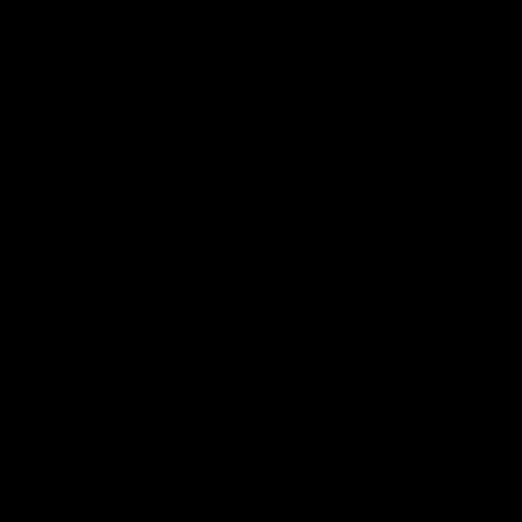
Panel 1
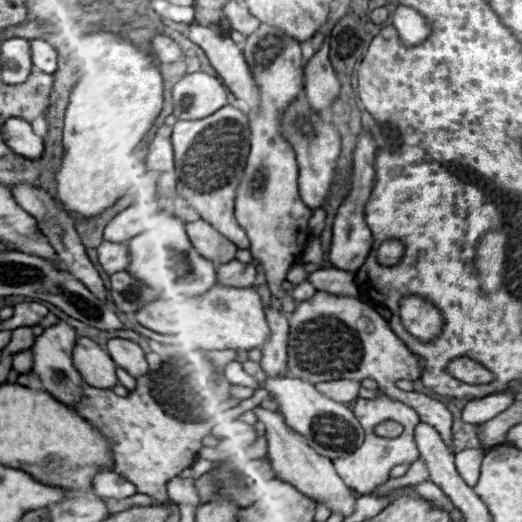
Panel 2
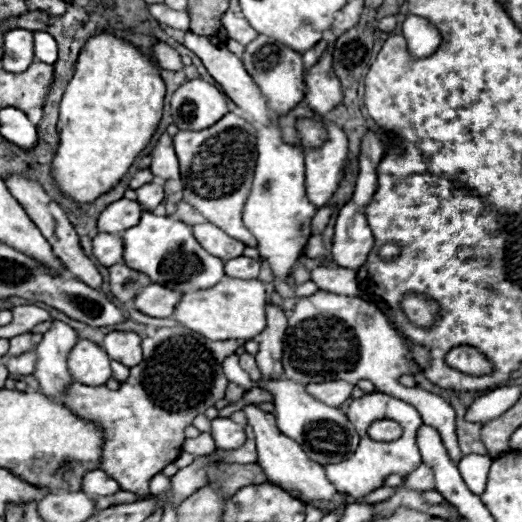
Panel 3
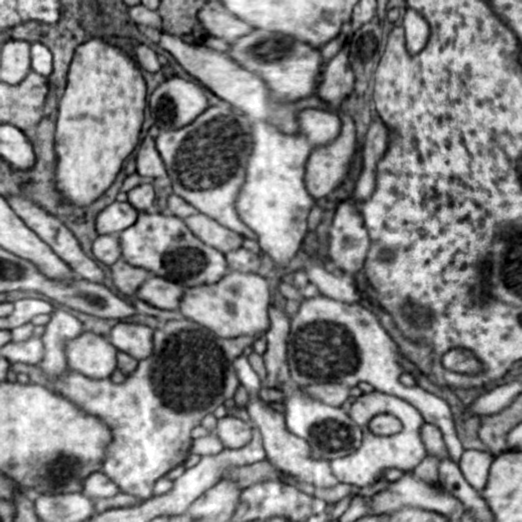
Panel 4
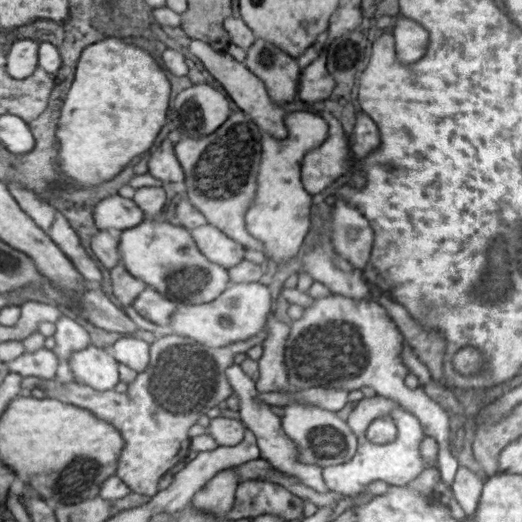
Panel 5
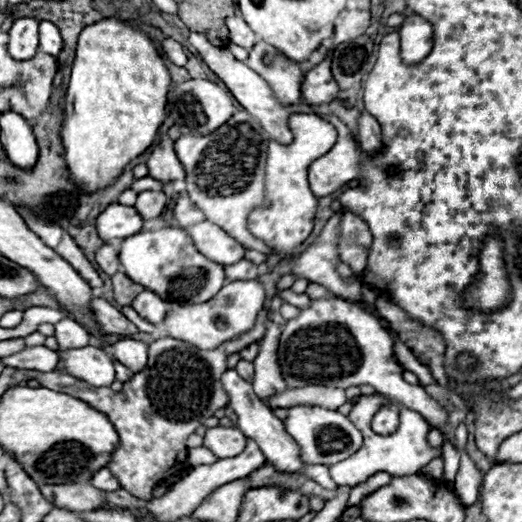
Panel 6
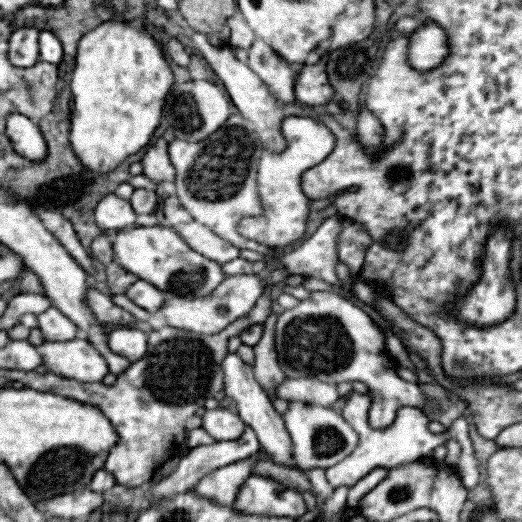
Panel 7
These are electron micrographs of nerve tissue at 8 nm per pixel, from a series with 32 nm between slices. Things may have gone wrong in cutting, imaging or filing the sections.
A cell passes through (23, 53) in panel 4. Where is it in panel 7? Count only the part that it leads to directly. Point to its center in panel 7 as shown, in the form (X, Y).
(24, 46)

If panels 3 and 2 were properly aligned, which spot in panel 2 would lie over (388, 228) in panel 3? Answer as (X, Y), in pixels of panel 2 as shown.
(388, 226)

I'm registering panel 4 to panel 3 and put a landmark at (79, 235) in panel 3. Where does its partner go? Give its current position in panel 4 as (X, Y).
(78, 239)

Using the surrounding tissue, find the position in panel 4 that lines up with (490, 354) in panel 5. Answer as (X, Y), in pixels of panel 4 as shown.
(479, 355)

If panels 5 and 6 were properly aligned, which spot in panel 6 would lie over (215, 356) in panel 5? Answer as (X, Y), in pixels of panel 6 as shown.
(210, 360)

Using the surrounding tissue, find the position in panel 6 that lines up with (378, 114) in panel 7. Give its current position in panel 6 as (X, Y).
(374, 110)

